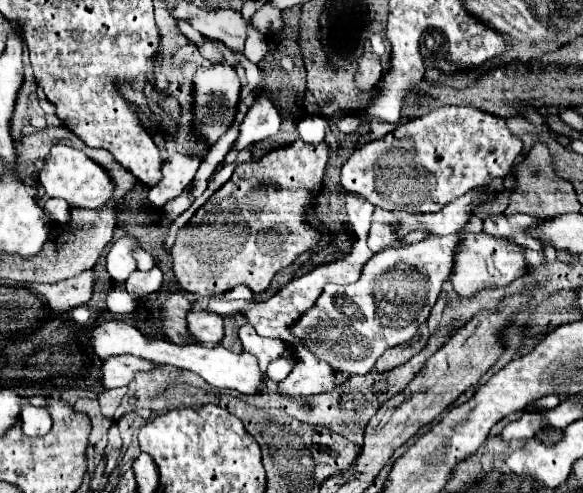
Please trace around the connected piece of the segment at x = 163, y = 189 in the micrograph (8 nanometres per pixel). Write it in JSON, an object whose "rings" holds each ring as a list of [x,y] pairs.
{"rings":[[[175,154],[169,162],[163,164],[163,178],[157,186],[149,190],[149,202],[155,208],[163,208],[171,200],[175,200],[193,180],[201,160],[187,154]]]}

